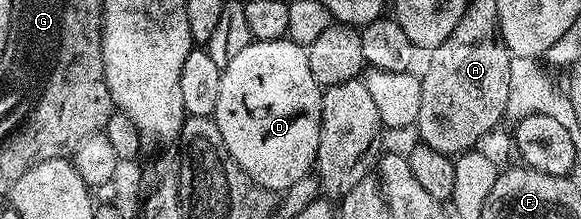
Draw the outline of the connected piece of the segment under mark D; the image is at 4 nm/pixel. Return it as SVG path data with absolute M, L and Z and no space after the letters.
M254 40L222 69L219 101L215 104L212 118L219 124L219 132L223 132L223 144L239 168L243 168L243 172L247 172L247 176L251 176L251 180L263 188L284 192L291 188L291 184L295 184L295 180L303 180L314 169L321 131L322 93L322 86L317 83L315 76L311 76L306 47L288 40Z

